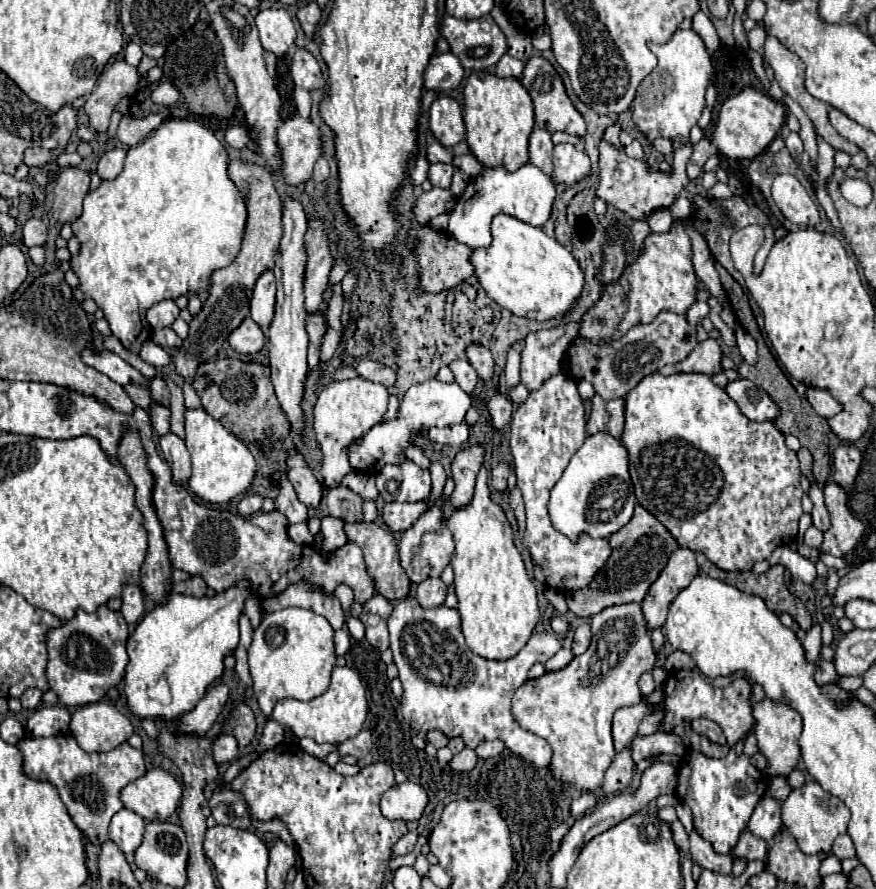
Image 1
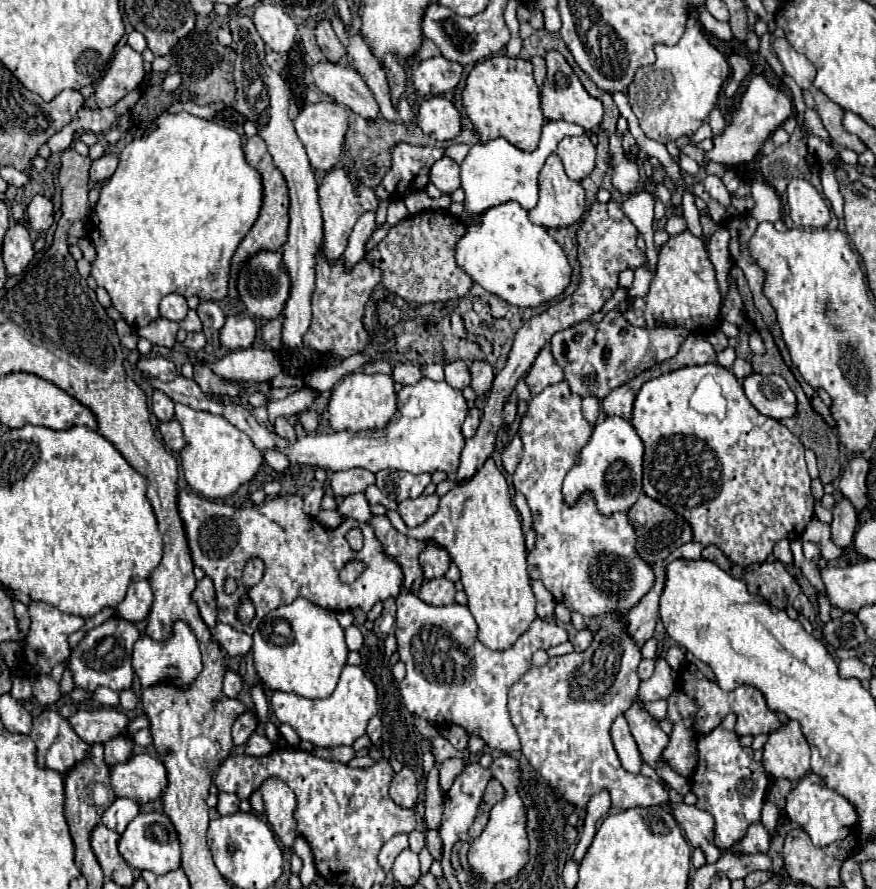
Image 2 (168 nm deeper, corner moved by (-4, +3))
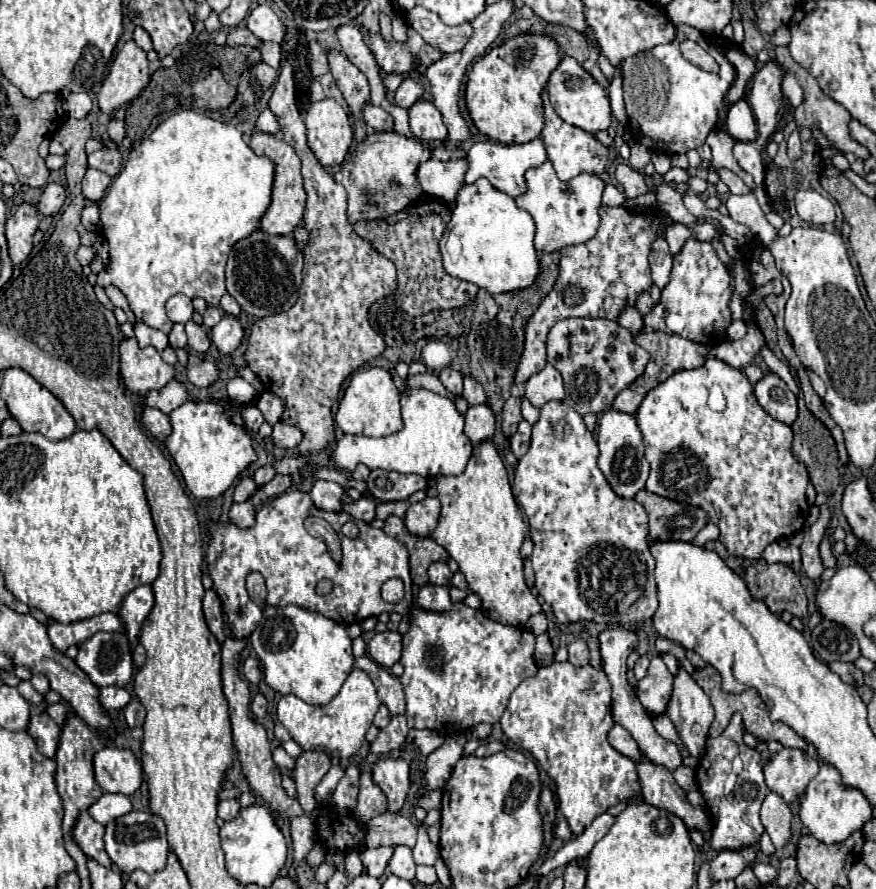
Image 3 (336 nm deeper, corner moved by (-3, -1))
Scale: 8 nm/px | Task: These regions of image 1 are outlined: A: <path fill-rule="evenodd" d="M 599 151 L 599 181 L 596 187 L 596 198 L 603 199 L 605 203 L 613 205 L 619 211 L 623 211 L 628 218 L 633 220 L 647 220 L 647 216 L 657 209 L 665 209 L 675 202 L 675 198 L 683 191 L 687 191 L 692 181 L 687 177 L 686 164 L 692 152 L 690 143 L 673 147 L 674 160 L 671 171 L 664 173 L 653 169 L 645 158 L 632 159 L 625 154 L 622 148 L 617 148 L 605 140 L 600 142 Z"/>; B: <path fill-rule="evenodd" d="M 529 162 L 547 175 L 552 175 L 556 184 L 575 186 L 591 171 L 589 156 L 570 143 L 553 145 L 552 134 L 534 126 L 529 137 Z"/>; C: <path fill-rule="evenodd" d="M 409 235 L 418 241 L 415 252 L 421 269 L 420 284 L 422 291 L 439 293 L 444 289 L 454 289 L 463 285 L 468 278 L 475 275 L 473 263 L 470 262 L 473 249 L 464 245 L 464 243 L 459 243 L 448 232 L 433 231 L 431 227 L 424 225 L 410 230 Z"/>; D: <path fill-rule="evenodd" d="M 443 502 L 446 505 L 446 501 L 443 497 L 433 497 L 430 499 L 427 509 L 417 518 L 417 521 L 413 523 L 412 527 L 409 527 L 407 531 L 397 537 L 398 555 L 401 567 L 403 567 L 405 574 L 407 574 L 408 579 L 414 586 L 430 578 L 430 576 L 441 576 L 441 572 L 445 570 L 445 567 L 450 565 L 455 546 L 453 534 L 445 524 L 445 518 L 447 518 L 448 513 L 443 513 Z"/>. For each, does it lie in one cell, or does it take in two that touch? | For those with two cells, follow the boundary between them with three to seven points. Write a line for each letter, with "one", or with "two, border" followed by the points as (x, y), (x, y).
A: one
B: two, border (554, 146), (551, 158), (552, 174)
C: one
D: one

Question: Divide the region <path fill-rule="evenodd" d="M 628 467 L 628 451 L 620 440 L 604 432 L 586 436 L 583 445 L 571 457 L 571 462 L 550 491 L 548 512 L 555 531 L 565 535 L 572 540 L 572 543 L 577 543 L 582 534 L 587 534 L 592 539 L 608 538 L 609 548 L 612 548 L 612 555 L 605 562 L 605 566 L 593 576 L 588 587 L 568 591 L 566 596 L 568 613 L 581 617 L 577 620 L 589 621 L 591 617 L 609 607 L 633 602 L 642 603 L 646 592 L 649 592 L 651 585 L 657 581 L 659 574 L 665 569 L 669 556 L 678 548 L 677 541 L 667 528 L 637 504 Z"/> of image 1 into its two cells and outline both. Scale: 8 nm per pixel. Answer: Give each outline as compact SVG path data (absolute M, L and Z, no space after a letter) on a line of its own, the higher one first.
M604 432L586 436L583 445L571 457L571 462L550 491L548 512L553 529L572 540L572 543L577 543L582 534L587 534L592 539L606 539L627 525L637 504L628 467L628 451L620 440Z
M636 504L629 523L621 527L617 533L613 533L608 538L608 544L609 548L612 548L612 555L605 562L605 566L593 576L588 587L568 591L568 613L581 617L577 620L589 621L591 617L609 607L633 602L642 603L646 592L649 592L651 585L665 569L669 556L678 548L677 541L667 528L639 504Z

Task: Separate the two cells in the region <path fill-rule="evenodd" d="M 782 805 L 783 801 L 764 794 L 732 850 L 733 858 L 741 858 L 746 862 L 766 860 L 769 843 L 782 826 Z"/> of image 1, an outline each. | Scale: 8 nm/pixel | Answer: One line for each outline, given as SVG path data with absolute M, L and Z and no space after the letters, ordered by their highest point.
M764 794L760 799L749 818L747 828L757 837L761 837L766 842L772 842L773 836L777 834L782 826L781 810L783 801Z
M746 828L741 832L739 840L732 850L732 857L744 859L746 862L752 862L756 859L766 860L768 846L768 842Z

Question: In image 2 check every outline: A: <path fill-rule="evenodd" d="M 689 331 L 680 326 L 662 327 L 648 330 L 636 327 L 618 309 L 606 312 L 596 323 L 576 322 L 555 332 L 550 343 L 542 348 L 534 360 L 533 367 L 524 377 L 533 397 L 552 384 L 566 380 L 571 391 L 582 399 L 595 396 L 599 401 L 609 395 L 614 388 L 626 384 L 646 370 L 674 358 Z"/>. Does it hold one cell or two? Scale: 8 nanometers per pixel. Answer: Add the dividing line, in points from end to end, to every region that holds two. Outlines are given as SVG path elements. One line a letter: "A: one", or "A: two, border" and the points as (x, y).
A: two, border (549, 345), (550, 353), (561, 368), (565, 379)

